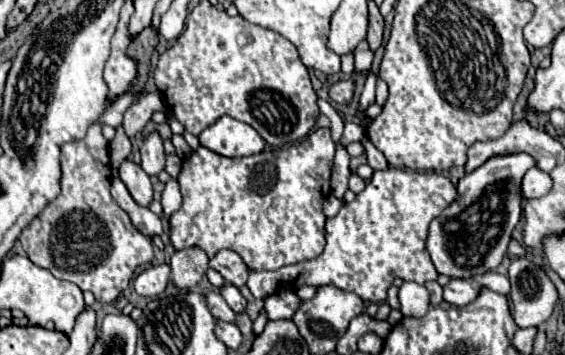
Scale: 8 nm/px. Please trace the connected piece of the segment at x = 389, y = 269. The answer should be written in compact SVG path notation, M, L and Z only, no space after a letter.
M402 168L376 170L374 176L372 176L372 180L366 184L366 188L364 188L360 194L356 194L356 200L350 202L350 204L344 204L344 206L340 208L340 212L338 212L334 218L328 218L328 220L326 220L326 248L324 248L324 252L322 252L318 258L306 260L306 262L298 262L298 264L292 264L292 266L284 266L284 268L280 268L280 270L272 270L272 272L270 272L270 270L260 270L260 272L254 272L254 270L252 270L252 272L250 272L250 278L248 278L248 288L250 288L250 292L252 292L256 298L266 298L266 296L274 294L274 292L278 290L278 286L290 288L290 290L298 290L298 288L304 286L304 284L312 284L312 286L316 286L316 288L320 288L320 286L336 286L336 288L340 288L340 290L358 294L362 300L382 304L382 302L386 300L386 292L388 292L388 288L392 286L394 278L414 280L414 282L418 282L418 284L426 284L426 282L430 282L430 280L436 280L436 278L438 278L438 272L436 272L434 266L432 266L432 260L430 260L430 256L428 256L428 252L426 252L424 242L426 242L426 236L428 236L428 224L430 224L430 220L436 218L436 216L452 202L454 196L456 196L456 192L452 190L452 182L450 182L448 178L444 178L444 176L440 176L440 174L434 174L434 172L412 172L412 170L402 170Z

